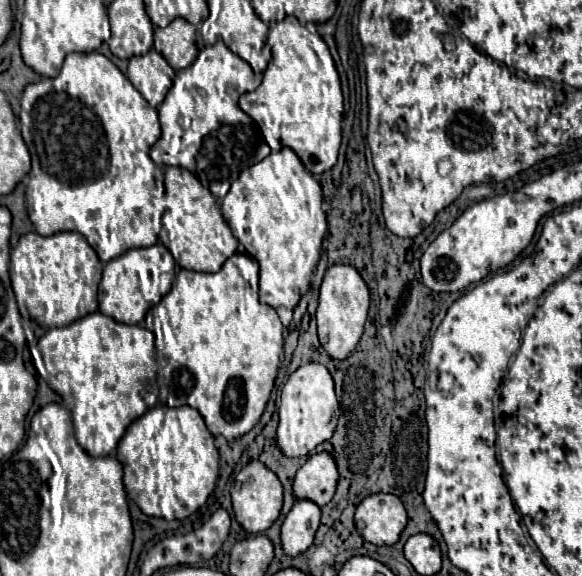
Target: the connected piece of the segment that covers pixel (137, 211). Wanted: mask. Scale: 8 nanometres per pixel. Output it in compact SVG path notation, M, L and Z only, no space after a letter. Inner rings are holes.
M98 52L68 54L56 78L42 78L36 84L28 84L22 94L20 128L32 156L26 206L38 234L52 236L64 230L80 232L106 264L130 248L154 246L163 223L168 236L166 241L169 241L168 250L178 264L174 222L170 212L166 209L164 212L163 205L166 170L163 173L148 156L152 144L160 138L158 112L106 56Z

